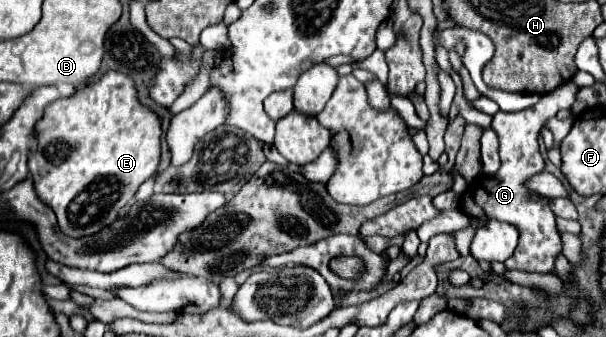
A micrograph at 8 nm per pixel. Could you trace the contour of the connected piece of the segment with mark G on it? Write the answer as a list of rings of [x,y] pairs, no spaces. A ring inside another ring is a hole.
[[[565,83],[557,87],[551,93],[545,93],[537,105],[507,113],[499,111],[493,115],[493,129],[499,137],[499,155],[501,155],[501,167],[495,175],[477,177],[469,191],[461,197],[461,211],[469,217],[483,217],[483,219],[495,219],[511,223],[519,229],[519,245],[515,253],[505,261],[505,267],[519,269],[519,271],[535,271],[535,273],[553,273],[555,271],[555,259],[563,253],[563,241],[557,231],[555,213],[551,211],[549,197],[533,193],[525,183],[533,175],[541,173],[545,169],[545,161],[539,153],[537,137],[543,127],[543,123],[557,115],[561,109],[569,109],[575,103],[575,91],[577,85]],[[539,197],[539,199],[535,199]]]

